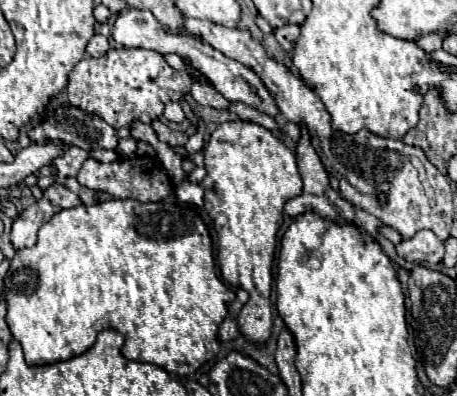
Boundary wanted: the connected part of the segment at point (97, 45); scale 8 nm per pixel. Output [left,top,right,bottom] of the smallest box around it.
[87,34,111,58]

